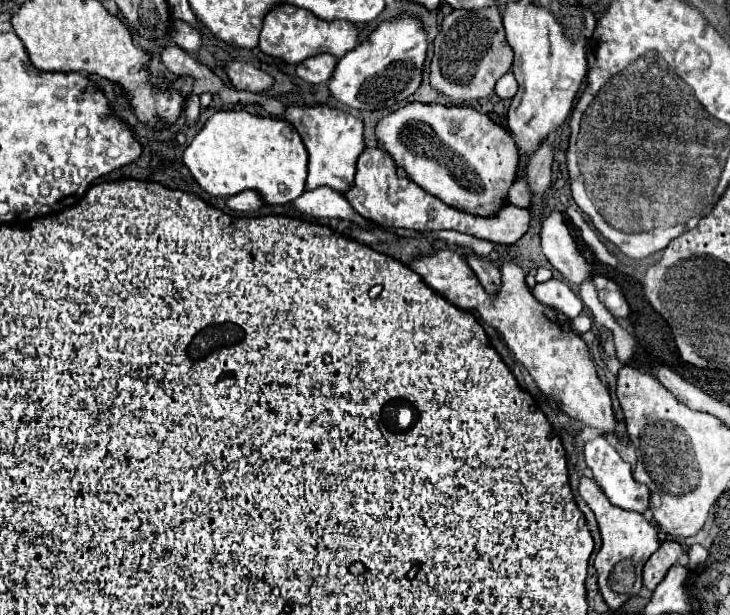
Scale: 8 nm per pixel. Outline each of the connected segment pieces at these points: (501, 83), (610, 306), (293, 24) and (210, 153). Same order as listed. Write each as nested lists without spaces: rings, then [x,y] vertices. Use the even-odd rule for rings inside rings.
[[[507,72],[505,76],[501,76],[501,78],[497,80],[495,94],[497,94],[501,100],[511,100],[511,98],[517,94],[517,80],[515,80],[513,72]]]
[[[595,276],[593,278],[595,286],[597,286],[597,292],[599,292],[599,300],[605,304],[605,308],[615,316],[615,318],[625,318],[629,316],[629,304],[627,300],[623,298],[619,286],[605,278],[605,276]]]
[[[279,4],[275,6],[263,20],[263,30],[259,36],[259,48],[273,56],[279,58],[287,64],[299,64],[315,54],[331,54],[335,58],[341,58],[349,50],[353,50],[357,42],[357,28],[351,26],[351,22],[323,22],[315,18],[311,12],[297,6],[289,4]]]
[[[245,110],[215,112],[185,148],[183,164],[211,196],[229,198],[243,190],[253,190],[265,204],[287,204],[305,192],[307,150],[297,130],[283,120],[253,116]],[[279,186],[285,186],[287,192],[281,194]]]

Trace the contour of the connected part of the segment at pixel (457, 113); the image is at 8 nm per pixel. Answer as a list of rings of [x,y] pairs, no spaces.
[[[413,102],[379,120],[377,136],[383,148],[395,158],[395,164],[401,166],[415,184],[443,200],[447,206],[453,206],[461,212],[469,212],[473,216],[489,218],[495,216],[507,204],[507,190],[517,178],[519,150],[511,134],[499,124],[495,124],[487,114],[481,114],[471,106]]]

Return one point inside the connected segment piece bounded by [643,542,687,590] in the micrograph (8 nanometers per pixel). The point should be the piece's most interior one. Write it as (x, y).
(670, 553)

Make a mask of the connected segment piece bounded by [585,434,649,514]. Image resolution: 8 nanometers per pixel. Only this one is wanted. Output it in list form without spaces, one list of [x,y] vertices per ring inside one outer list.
[[[599,434],[597,438],[593,438],[593,440],[589,440],[585,444],[585,462],[591,468],[595,482],[601,486],[601,490],[611,500],[611,504],[615,504],[615,506],[619,506],[623,510],[639,512],[639,514],[643,514],[649,508],[649,488],[633,480],[631,466],[619,456],[617,448],[611,444],[611,440],[607,436]]]

